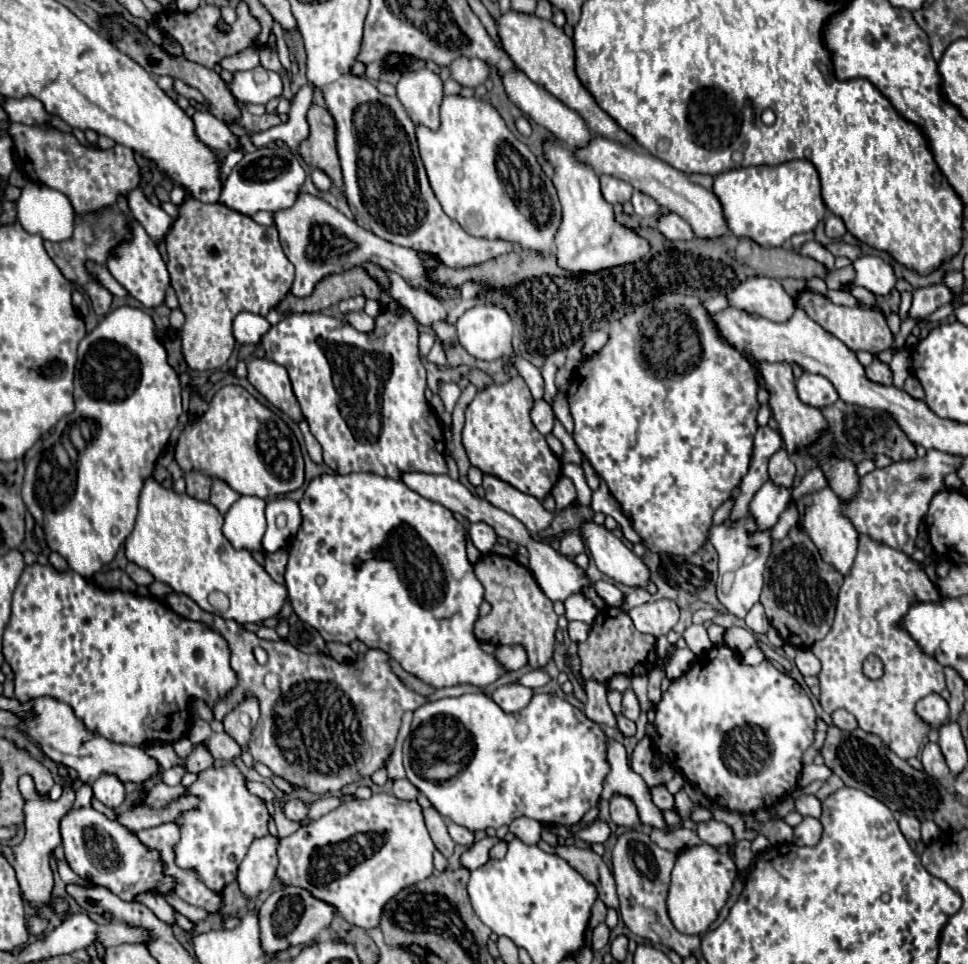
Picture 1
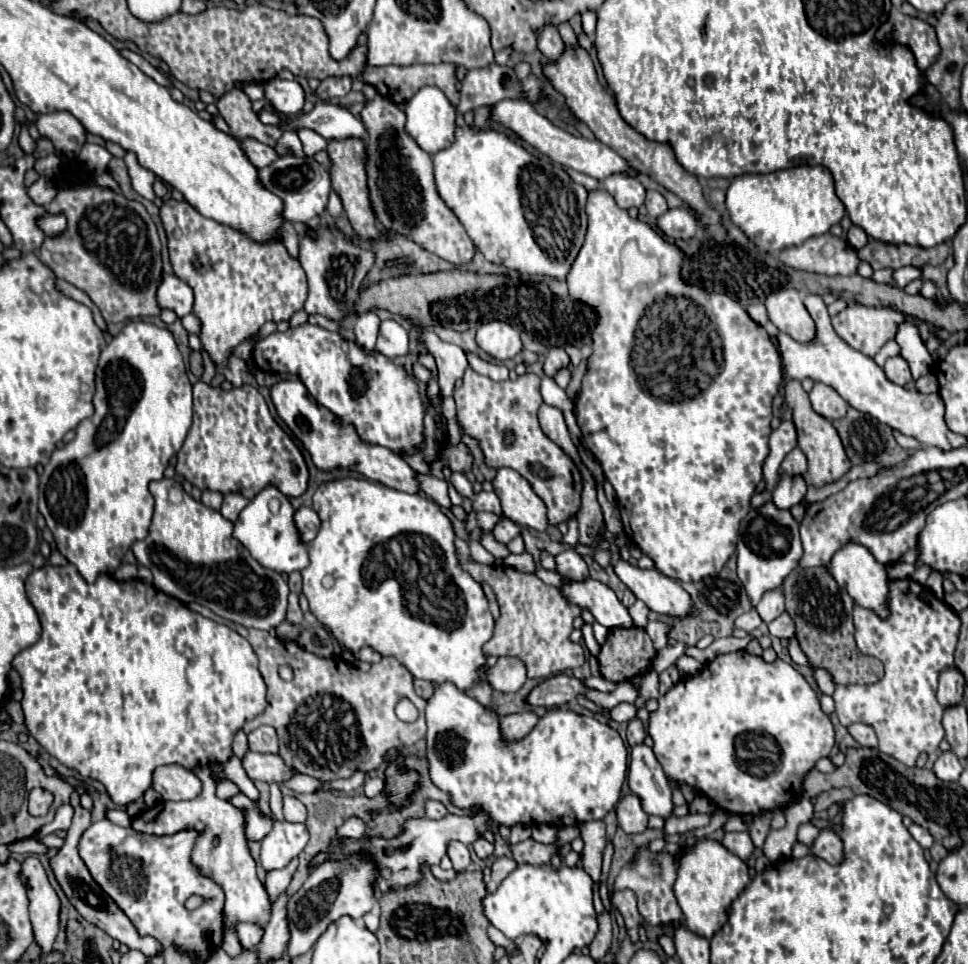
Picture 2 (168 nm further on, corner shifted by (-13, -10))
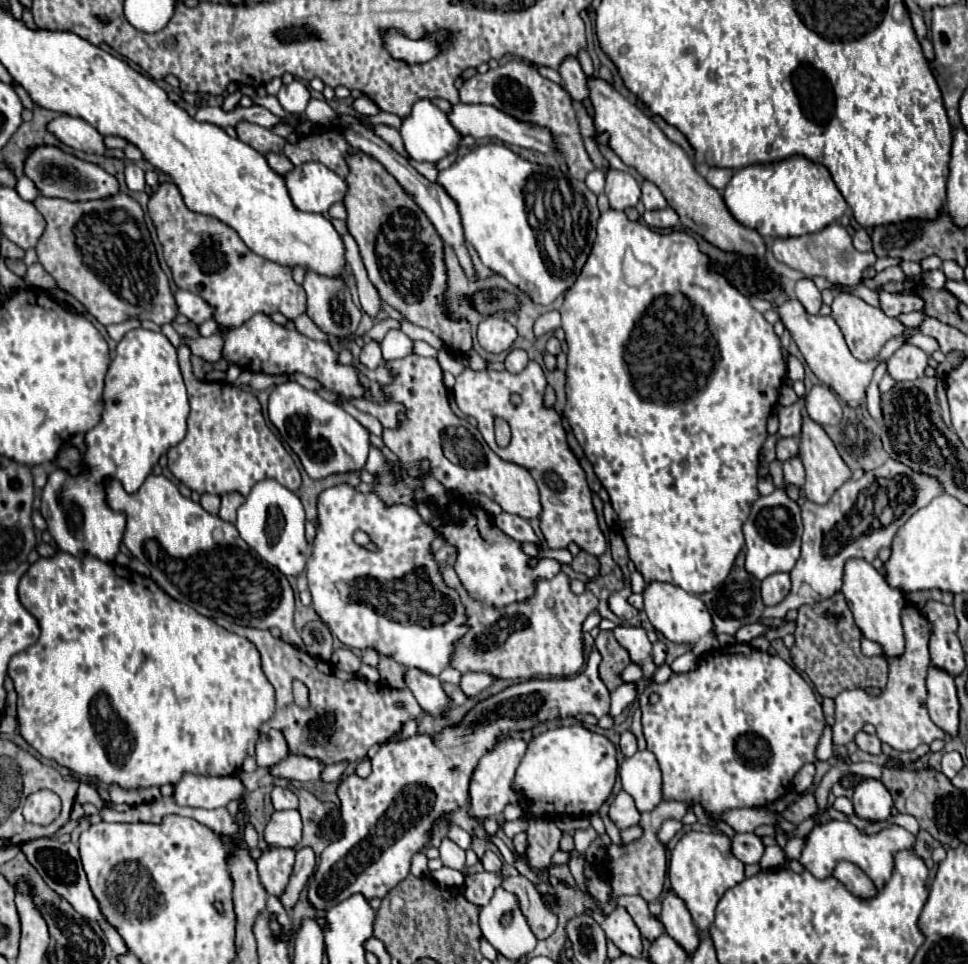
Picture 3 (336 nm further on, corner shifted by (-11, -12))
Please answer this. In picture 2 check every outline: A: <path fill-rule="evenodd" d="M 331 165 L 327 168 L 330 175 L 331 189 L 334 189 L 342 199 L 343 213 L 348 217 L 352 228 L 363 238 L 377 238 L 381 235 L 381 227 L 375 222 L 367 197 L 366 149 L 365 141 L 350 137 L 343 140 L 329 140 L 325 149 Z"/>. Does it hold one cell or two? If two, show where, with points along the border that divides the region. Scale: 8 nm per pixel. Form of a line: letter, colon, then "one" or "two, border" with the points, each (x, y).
A: one

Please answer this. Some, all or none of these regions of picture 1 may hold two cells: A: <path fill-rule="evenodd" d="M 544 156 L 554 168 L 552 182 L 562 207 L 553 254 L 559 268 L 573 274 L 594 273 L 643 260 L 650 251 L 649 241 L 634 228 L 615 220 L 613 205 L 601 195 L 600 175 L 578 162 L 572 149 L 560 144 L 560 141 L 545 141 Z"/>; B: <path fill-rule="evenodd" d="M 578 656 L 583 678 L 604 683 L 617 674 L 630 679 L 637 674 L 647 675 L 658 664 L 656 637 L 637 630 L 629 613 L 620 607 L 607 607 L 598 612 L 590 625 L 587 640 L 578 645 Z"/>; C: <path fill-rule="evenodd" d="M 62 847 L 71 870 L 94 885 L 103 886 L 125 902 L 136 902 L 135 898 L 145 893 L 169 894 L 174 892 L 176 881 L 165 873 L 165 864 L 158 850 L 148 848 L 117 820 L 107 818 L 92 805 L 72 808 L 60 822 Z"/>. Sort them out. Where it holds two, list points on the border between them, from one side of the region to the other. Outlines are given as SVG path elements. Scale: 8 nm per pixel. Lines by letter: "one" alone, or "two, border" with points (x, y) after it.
A: one
B: one
C: one

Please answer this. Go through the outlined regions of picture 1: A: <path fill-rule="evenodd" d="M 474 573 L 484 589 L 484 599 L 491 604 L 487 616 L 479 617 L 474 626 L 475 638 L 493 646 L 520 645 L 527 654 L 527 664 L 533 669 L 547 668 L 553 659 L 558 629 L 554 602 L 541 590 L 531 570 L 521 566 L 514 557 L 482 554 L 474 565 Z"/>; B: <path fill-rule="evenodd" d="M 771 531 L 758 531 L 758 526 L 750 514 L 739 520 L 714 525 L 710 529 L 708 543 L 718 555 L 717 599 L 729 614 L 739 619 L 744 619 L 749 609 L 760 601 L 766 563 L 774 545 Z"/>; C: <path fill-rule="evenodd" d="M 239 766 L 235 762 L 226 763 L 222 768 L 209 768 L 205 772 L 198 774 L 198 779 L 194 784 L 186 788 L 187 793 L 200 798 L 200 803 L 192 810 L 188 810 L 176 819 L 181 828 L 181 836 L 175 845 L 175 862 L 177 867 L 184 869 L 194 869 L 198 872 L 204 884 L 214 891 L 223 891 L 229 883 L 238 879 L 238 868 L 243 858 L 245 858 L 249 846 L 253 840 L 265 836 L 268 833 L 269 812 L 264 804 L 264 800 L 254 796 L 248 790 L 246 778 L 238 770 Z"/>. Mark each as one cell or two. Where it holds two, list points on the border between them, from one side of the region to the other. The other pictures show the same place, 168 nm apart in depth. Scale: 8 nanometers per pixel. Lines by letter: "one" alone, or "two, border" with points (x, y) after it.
A: one
B: one
C: one

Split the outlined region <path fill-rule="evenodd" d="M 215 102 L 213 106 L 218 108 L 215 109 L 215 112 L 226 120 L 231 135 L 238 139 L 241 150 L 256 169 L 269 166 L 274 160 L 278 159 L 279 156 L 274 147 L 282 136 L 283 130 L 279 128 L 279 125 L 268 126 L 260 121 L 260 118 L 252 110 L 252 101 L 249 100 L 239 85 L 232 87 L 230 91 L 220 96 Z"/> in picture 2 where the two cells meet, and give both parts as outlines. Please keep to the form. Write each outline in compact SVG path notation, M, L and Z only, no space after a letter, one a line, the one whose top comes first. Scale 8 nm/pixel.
M239 85L232 87L226 94L216 99L213 105L218 113L228 124L230 133L236 139L254 138L262 144L275 147L282 136L283 130L278 126L268 126L252 110L252 101L242 91Z
M242 138L238 139L238 142L246 158L256 169L269 166L269 164L279 157L274 147L262 144L262 142L254 140L254 138Z

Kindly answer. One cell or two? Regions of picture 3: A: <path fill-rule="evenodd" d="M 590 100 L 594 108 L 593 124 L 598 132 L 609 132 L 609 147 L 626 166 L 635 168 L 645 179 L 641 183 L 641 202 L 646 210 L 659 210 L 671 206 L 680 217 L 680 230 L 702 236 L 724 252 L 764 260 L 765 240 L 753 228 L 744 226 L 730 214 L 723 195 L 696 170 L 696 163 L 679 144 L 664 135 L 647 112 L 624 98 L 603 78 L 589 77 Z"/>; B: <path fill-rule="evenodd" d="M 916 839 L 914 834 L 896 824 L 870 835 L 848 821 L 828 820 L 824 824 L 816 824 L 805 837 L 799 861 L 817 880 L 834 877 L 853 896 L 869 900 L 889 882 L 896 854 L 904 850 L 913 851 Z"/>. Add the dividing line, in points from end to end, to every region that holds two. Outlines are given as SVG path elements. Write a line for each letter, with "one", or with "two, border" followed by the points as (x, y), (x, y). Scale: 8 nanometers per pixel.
A: two, border (645, 180), (651, 181), (661, 191), (668, 205)
B: two, border (833, 876), (833, 869), (841, 860), (850, 861), (865, 874), (877, 889)

